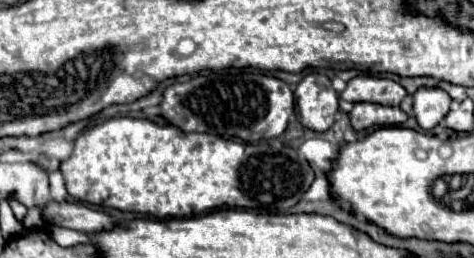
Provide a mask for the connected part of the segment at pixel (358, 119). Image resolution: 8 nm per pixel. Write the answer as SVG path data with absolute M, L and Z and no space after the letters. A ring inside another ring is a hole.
M357 102L349 112L351 126L355 130L367 130L371 126L397 126L407 120L407 114L401 108Z

